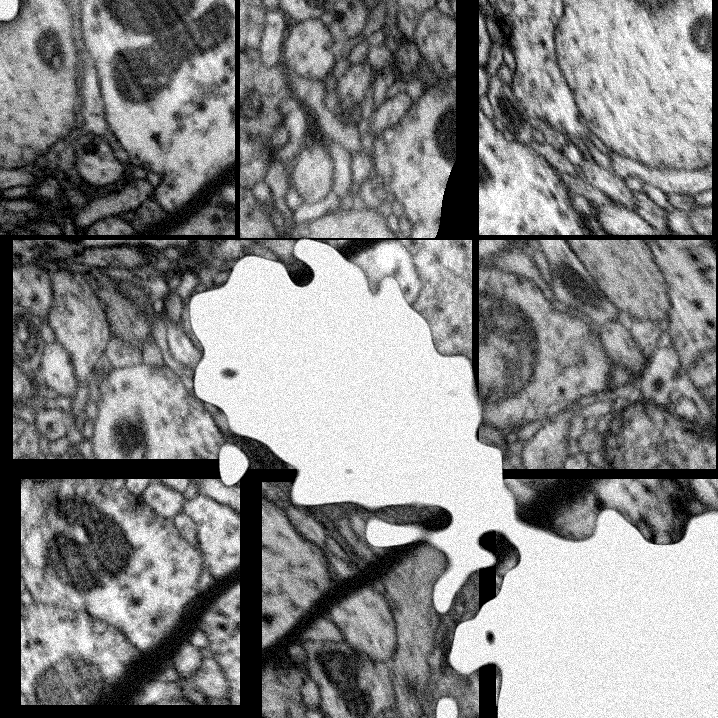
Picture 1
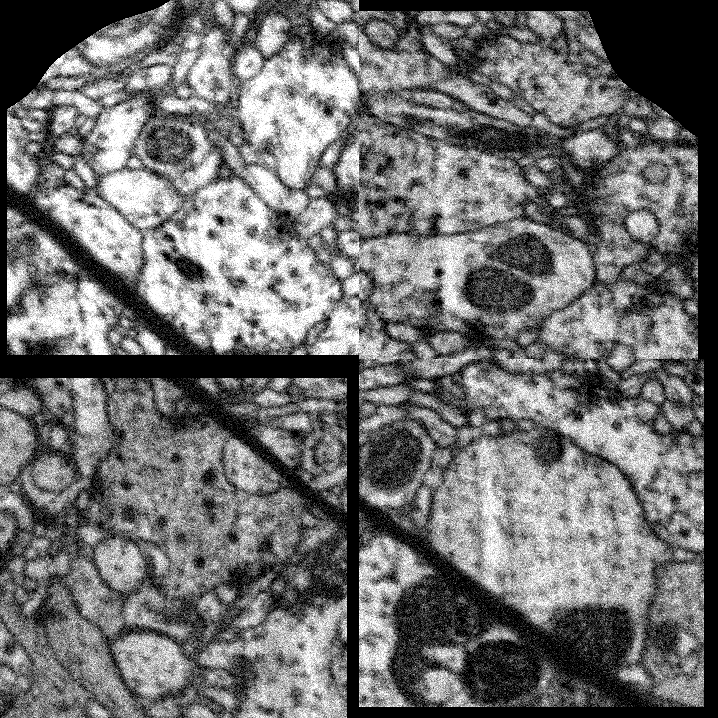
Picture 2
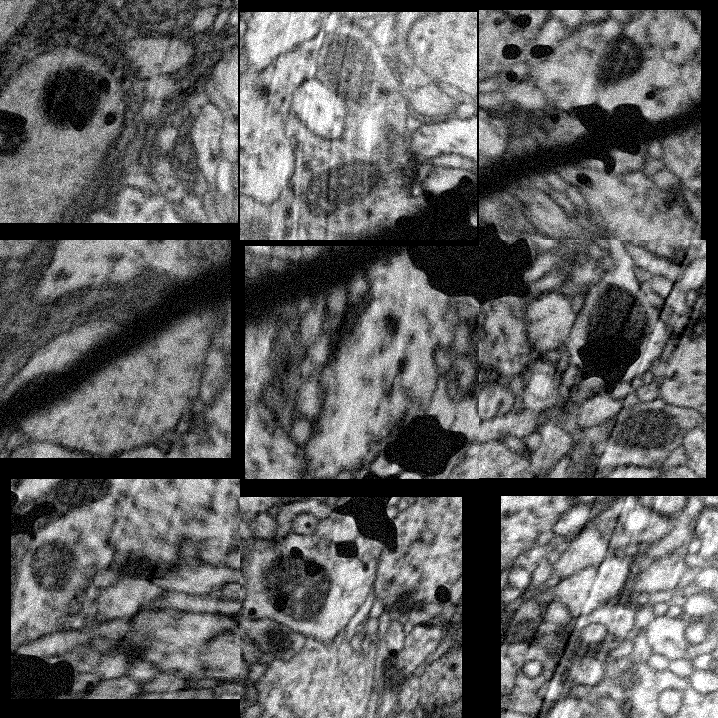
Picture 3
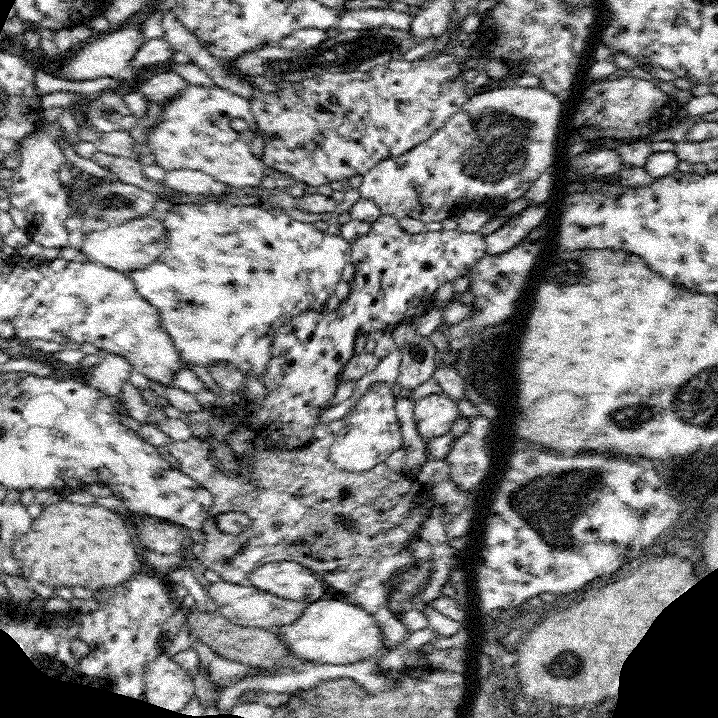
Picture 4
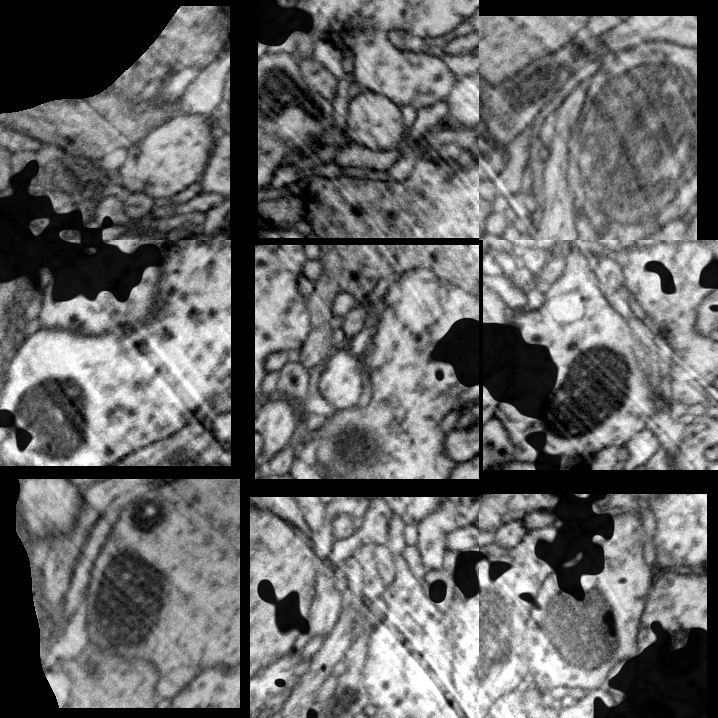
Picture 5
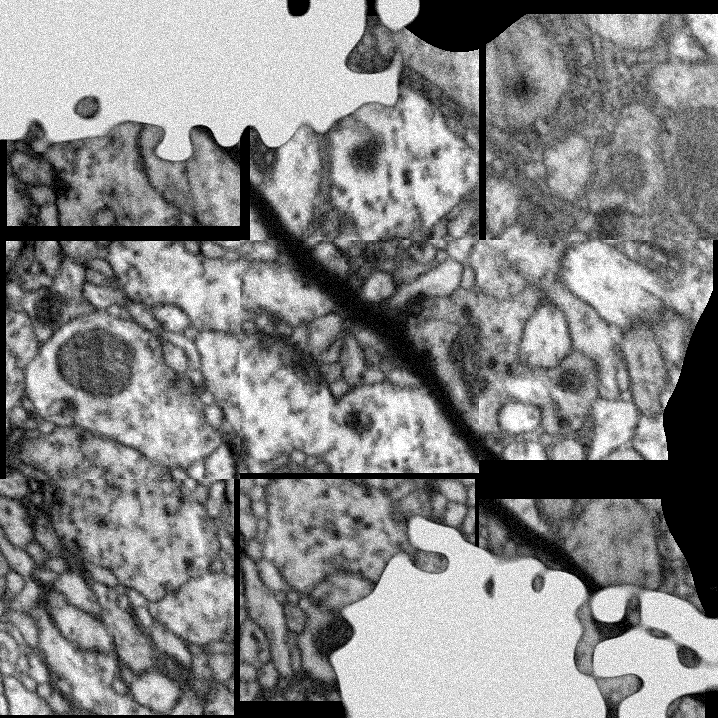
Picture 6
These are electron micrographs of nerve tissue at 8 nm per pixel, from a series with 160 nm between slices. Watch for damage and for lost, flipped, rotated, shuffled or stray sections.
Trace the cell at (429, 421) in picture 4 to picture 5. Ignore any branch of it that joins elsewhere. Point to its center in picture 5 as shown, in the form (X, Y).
(342, 380)

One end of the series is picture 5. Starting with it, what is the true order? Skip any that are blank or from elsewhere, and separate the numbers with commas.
5, 1, 2, 4, 6, 3

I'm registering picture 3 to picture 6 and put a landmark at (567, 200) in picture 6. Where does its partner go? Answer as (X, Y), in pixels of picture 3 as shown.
(165, 69)

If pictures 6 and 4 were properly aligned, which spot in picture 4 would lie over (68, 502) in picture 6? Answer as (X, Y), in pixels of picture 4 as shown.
(375, 93)

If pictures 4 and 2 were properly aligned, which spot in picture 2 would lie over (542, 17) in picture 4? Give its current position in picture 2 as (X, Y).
(630, 199)

